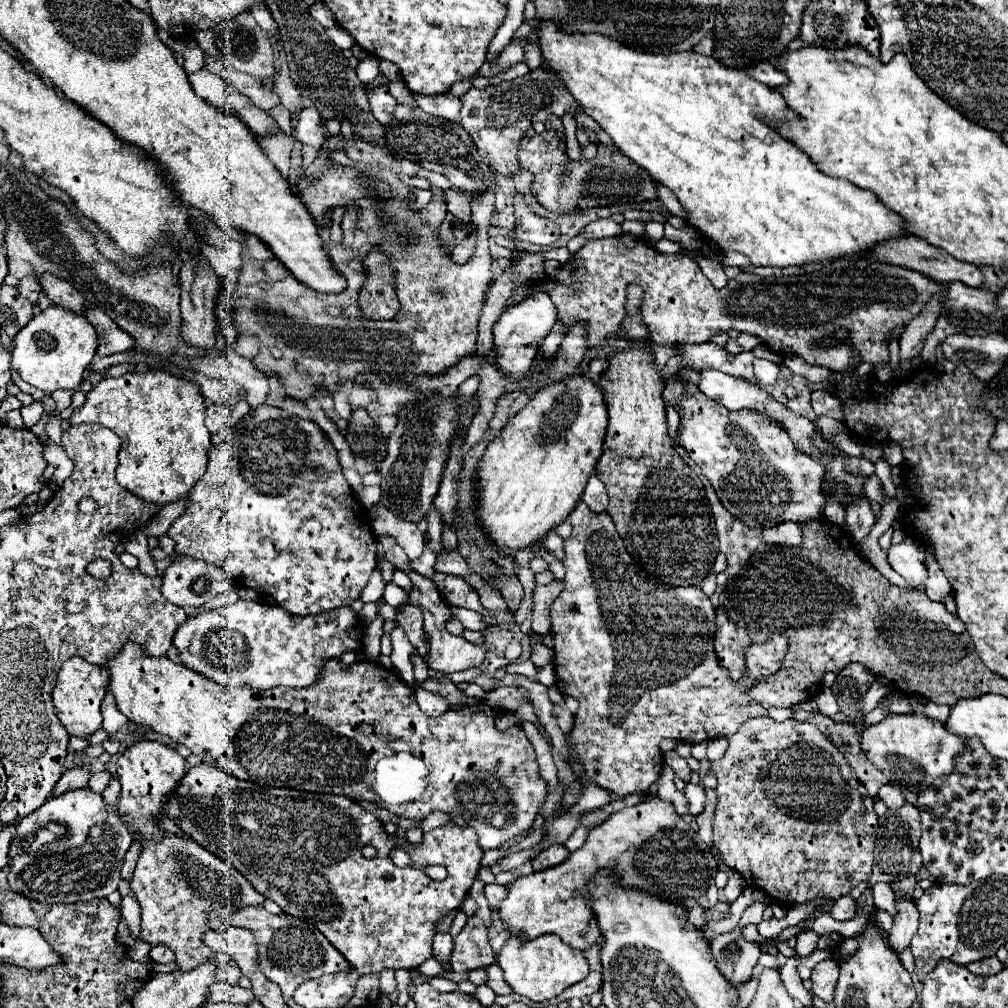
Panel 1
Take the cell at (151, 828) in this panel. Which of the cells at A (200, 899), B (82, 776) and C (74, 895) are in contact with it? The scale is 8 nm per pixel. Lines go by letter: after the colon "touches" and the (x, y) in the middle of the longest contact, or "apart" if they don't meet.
A: touches (155, 841)
B: apart
C: touches (124, 820)

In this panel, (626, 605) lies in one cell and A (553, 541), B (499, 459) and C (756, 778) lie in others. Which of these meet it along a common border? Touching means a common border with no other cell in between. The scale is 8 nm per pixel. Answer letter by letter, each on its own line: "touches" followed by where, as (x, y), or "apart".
A: touches (562, 550)
B: touches (573, 509)
C: touches (745, 721)

